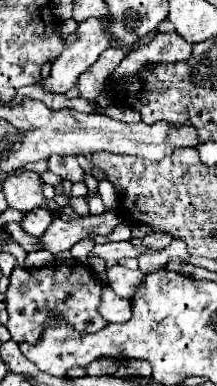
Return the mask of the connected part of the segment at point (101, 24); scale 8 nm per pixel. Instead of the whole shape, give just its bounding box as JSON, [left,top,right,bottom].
[42,18,112,92]

